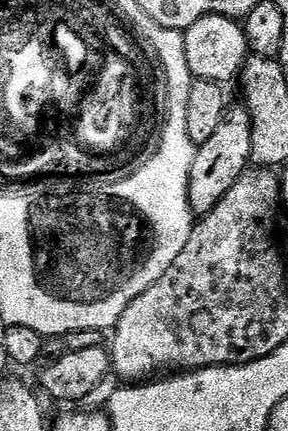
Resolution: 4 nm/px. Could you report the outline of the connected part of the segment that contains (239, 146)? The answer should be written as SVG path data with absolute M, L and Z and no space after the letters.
M244 105L230 106L225 112L219 129L205 143L198 146L195 161L191 165L189 178L189 204L194 212L206 215L227 197L227 189L239 181L239 177L247 170L251 163L251 133L253 132L253 118Z

